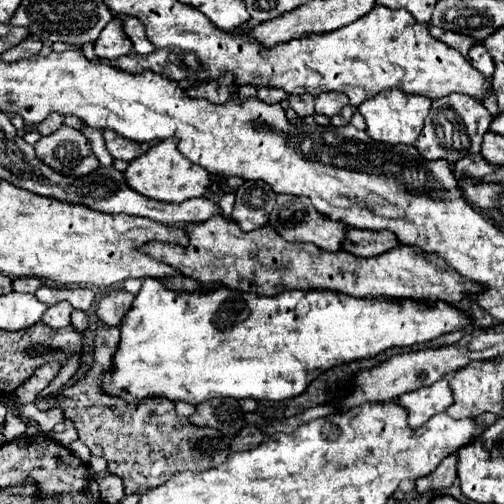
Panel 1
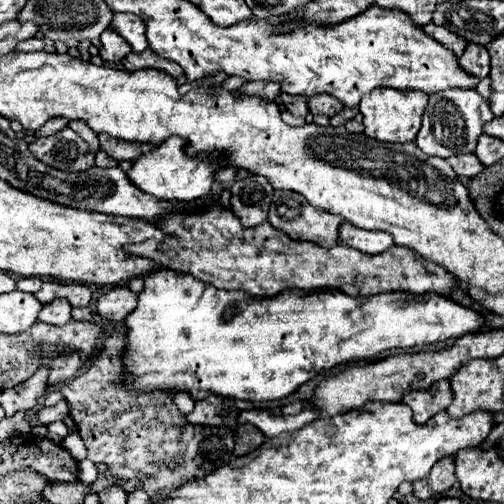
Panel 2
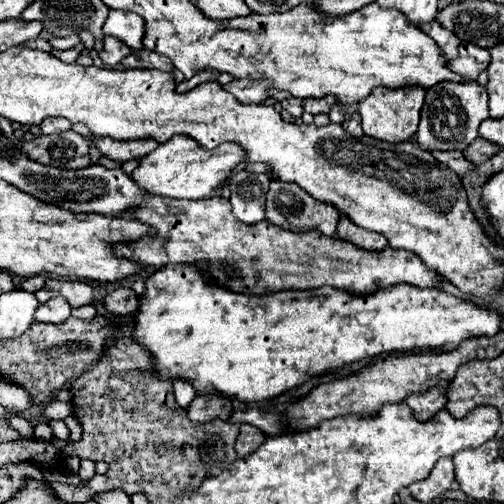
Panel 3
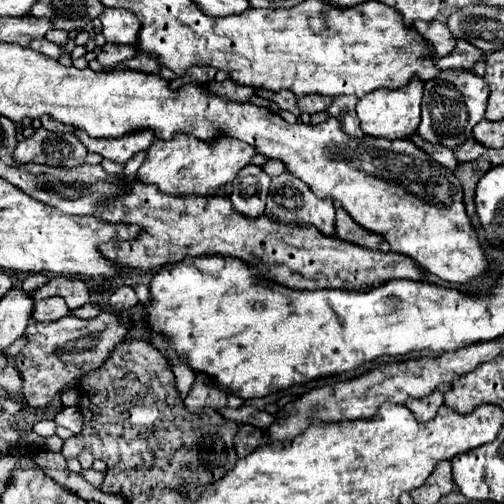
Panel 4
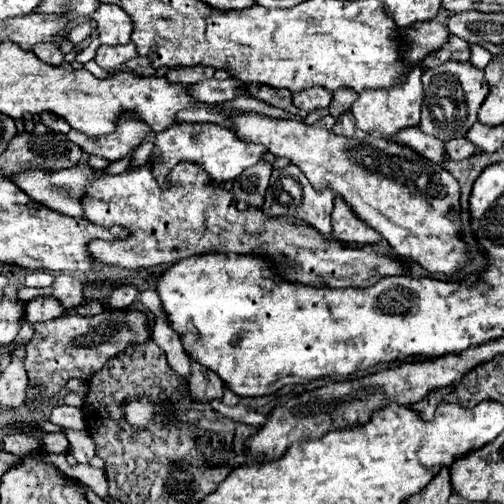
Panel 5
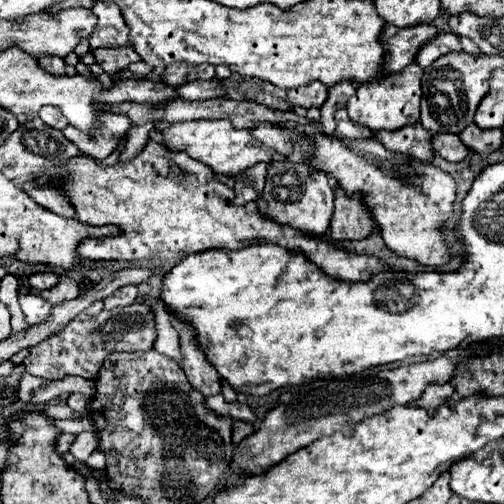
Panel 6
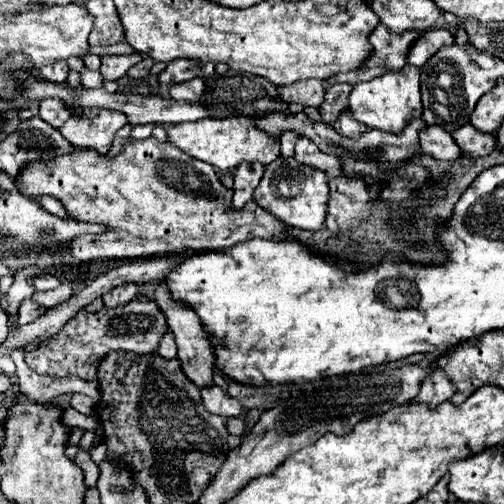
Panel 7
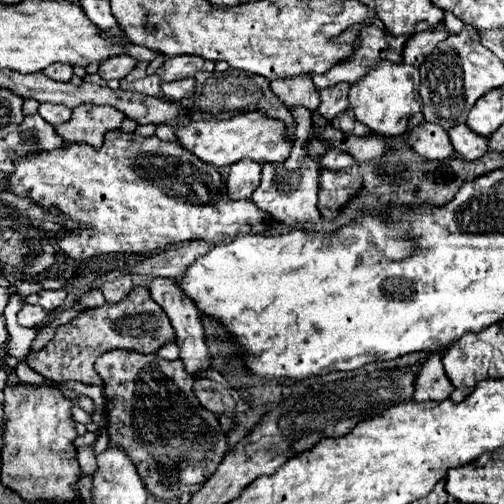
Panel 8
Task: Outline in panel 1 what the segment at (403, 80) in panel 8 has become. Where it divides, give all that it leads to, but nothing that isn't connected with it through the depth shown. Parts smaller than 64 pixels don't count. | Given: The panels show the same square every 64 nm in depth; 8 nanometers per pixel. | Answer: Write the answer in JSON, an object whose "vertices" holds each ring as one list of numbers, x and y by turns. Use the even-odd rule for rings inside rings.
{"vertices":[[392,88,392,90,380,92,372,100,366,100,358,110,366,120,366,132,368,136,372,136,372,140,384,142,384,144,416,144,424,128,424,120,430,112,430,106,432,106,432,100,428,100,426,96,406,94,398,88]]}

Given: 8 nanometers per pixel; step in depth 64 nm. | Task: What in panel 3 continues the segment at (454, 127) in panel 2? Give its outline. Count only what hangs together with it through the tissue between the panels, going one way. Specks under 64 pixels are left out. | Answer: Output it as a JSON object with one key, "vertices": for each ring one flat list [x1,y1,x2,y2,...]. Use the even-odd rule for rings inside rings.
{"vertices":[[444,82,436,84,436,88,426,90,426,102,422,108,420,126,416,132,416,142,422,150,464,150,478,136,478,126,490,118,488,114,488,92,478,82]]}

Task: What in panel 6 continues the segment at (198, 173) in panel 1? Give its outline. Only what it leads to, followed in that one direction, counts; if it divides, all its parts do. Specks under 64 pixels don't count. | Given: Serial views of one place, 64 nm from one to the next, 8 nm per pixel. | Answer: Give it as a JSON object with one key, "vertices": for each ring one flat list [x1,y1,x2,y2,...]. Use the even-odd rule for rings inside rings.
{"vertices":[[196,120,196,122,170,124,162,130,162,136,164,146,170,152,186,152,190,158,210,166,214,174,224,176,236,176,258,162,270,162,274,156,272,148,252,140,250,130,236,130,232,128,232,124,228,124,228,120]]}

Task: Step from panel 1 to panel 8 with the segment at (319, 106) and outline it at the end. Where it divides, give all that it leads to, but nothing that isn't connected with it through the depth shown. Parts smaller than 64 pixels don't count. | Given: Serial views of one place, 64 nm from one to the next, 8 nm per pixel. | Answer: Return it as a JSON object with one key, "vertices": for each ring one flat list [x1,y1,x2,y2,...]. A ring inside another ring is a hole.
{"vertices":[[294,76,292,80,274,80,270,82,276,96,290,106,304,106,310,112,318,110,320,90,314,86,310,76]]}

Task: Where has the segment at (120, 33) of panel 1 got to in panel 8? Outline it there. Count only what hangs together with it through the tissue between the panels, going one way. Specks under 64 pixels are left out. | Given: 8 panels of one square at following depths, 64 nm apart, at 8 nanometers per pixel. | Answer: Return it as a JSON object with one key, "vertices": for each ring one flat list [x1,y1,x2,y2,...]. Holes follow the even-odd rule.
{"vertices":[[120,54,120,56,112,56,108,60,104,60,100,64,100,70,98,74,104,78,104,80,122,80,132,68,136,66,136,60,128,54]]}

